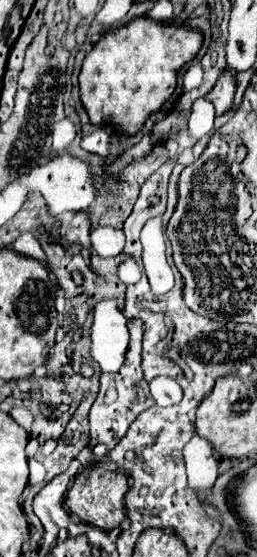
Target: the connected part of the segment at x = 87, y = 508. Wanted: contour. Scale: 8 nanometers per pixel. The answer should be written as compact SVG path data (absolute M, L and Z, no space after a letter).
M87 468L81 474L75 476L73 486L69 488L65 502L69 506L69 510L85 524L91 524L95 528L101 528L105 532L119 528L121 522L125 520L125 504L123 504L123 496L129 490L129 482L127 476L105 470L105 468Z

